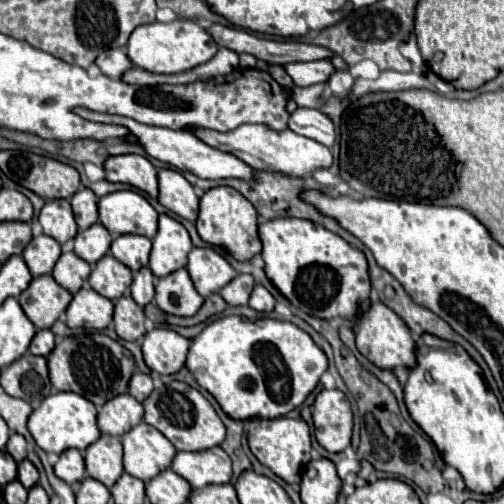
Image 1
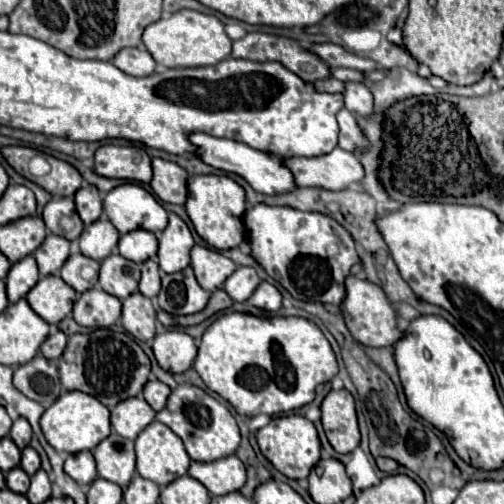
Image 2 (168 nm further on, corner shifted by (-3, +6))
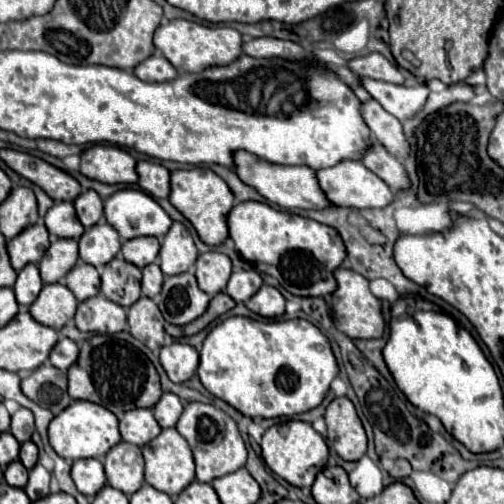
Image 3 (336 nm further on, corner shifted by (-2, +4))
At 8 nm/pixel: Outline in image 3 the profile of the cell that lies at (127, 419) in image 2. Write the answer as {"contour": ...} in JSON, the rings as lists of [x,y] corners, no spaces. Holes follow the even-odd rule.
{"contour":[[[135,408],[127,412],[119,420],[119,430],[125,442],[135,446],[145,446],[153,438],[161,434],[161,426],[157,424],[153,412],[149,408]]]}

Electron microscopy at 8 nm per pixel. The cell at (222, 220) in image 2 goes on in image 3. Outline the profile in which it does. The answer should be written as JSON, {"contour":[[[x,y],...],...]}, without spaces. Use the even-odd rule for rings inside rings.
{"contour":[[[191,168],[191,170],[173,170],[171,172],[171,194],[169,202],[193,224],[199,238],[217,246],[223,244],[229,236],[227,232],[227,214],[233,208],[233,192],[229,186],[209,168]]]}

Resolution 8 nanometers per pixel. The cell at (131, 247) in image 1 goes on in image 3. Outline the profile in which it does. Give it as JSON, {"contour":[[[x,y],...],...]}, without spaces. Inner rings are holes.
{"contour":[[[141,236],[133,240],[125,240],[121,254],[127,262],[135,264],[137,268],[145,268],[147,264],[155,262],[159,254],[159,240],[153,236]]]}

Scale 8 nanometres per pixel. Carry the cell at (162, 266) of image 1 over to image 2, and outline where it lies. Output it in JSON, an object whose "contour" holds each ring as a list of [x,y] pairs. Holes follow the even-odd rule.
{"contour":[[[174,212],[168,216],[168,226],[158,240],[158,264],[164,272],[180,272],[190,264],[190,248],[194,238],[184,220]]]}

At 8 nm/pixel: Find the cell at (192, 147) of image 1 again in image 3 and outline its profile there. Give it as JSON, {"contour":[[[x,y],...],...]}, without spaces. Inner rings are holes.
{"contour":[[[235,152],[235,166],[237,166],[237,176],[259,190],[263,198],[269,202],[275,202],[277,206],[285,210],[323,210],[329,208],[331,202],[325,196],[325,192],[319,186],[317,174],[313,168],[307,166],[277,166],[277,164],[267,164],[265,160],[259,160],[253,154],[247,152]]]}

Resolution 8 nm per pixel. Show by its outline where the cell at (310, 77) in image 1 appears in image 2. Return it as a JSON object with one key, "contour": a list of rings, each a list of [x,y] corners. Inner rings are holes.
{"contour":[[[330,68],[330,76],[338,78],[342,82],[364,82],[362,74],[358,70],[350,70],[350,68]]]}

